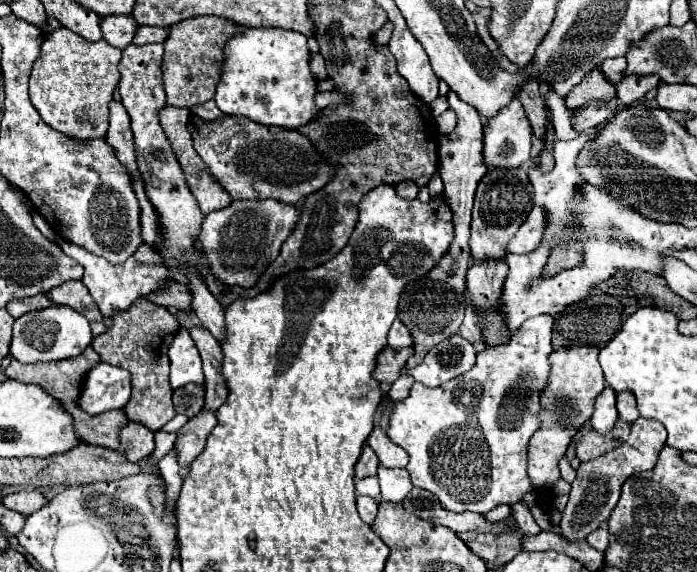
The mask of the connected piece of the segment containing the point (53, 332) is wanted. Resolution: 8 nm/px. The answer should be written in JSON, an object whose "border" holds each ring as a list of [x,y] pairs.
{"border":[[[52,304],[42,310],[28,312],[14,322],[14,336],[10,344],[10,352],[18,362],[30,364],[30,362],[50,362],[50,360],[64,360],[74,358],[84,352],[84,348],[92,342],[92,332],[88,326],[88,320],[76,310],[68,306]]]}

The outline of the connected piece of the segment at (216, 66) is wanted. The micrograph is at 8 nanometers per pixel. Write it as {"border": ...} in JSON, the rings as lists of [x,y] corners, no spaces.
{"border":[[[220,16],[188,18],[170,28],[168,38],[164,40],[164,60],[162,60],[162,80],[166,88],[168,106],[192,108],[196,104],[212,100],[216,80],[220,74],[220,60],[224,56],[222,50],[228,36],[232,36],[234,32],[236,24]]]}

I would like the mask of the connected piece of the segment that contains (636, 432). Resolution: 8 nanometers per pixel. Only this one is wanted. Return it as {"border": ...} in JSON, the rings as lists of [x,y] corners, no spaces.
{"border":[[[638,418],[630,426],[630,438],[612,452],[582,464],[578,468],[578,476],[572,482],[570,500],[564,508],[564,516],[560,522],[560,536],[566,540],[586,540],[590,532],[594,532],[600,524],[604,524],[620,498],[620,488],[628,476],[644,470],[652,470],[658,462],[658,454],[666,444],[666,428],[656,424],[656,420]]]}

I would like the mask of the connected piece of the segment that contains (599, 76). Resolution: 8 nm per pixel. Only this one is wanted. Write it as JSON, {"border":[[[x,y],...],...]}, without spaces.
{"border":[[[596,66],[592,68],[592,72],[588,72],[584,76],[584,80],[580,84],[576,84],[568,96],[566,96],[566,106],[570,110],[580,108],[582,104],[586,104],[588,100],[598,100],[598,98],[614,98],[616,90],[614,84],[604,76],[604,72]]]}

